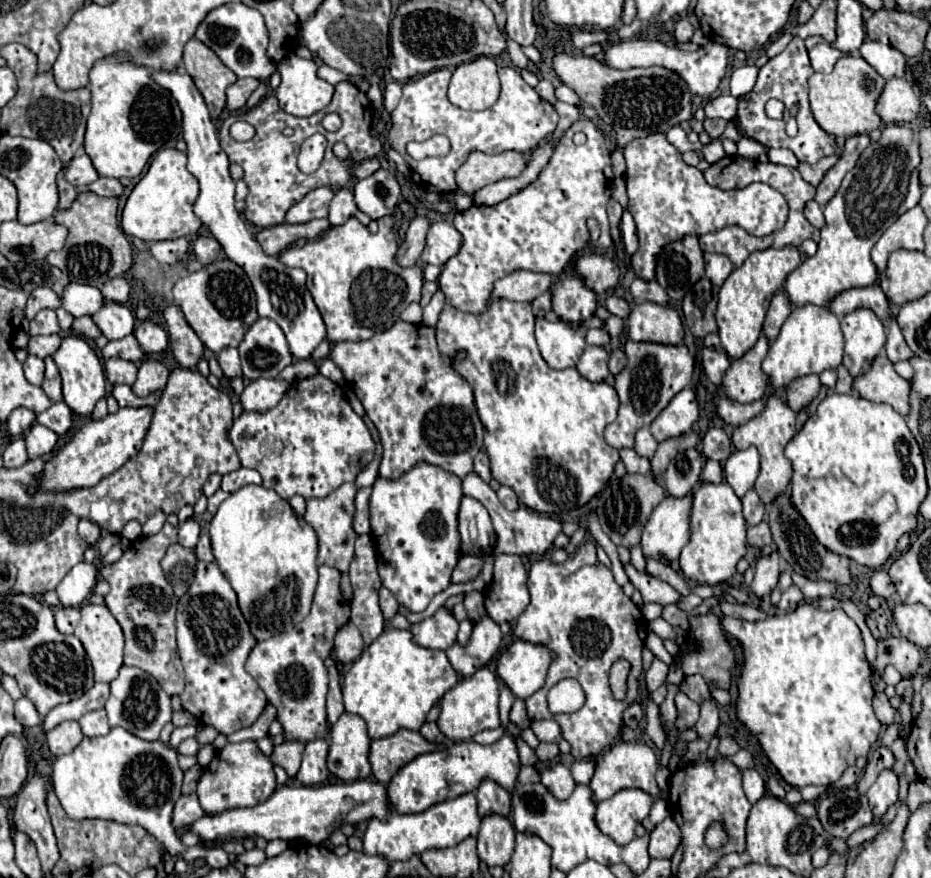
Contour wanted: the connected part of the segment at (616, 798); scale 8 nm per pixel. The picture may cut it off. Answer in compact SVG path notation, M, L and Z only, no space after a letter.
M622 789L610 799L598 803L596 823L600 831L610 835L618 845L626 845L636 837L636 825L648 817L650 807L658 799L658 795L646 793L642 789Z

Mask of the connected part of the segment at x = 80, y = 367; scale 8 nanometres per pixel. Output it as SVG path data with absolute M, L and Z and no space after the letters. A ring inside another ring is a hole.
M68 333L62 337L60 349L54 353L54 361L58 365L60 377L62 377L62 389L64 389L64 401L72 407L74 415L80 419L88 419L94 405L98 399L104 397L104 387L106 387L106 377L102 363L96 355L96 351L90 347L90 343L82 335Z

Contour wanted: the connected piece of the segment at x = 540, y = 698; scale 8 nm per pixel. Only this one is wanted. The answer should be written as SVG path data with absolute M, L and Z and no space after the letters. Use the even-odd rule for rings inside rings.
M580 547L574 557L562 565L552 565L548 559L540 559L530 567L530 605L514 627L514 635L518 639L544 643L556 653L546 677L546 685L526 699L530 719L546 719L546 715L550 715L546 707L546 693L560 679L578 679L586 693L586 703L580 711L572 715L550 715L560 725L562 737L572 745L570 753L576 761L586 757L604 757L620 735L624 725L622 713L638 697L638 683L642 677L642 647L646 641L646 619L642 617L640 609L614 581L612 571L592 559L592 555L584 549L586 547ZM618 657L632 663L628 695L624 701L616 701L612 697L608 683L608 671Z

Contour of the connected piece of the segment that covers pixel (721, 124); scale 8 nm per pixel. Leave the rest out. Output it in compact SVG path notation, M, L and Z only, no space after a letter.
M706 118L703 121L703 128L711 137L715 138L715 137L720 136L724 132L727 124L728 124L728 121L726 121L724 119Z

